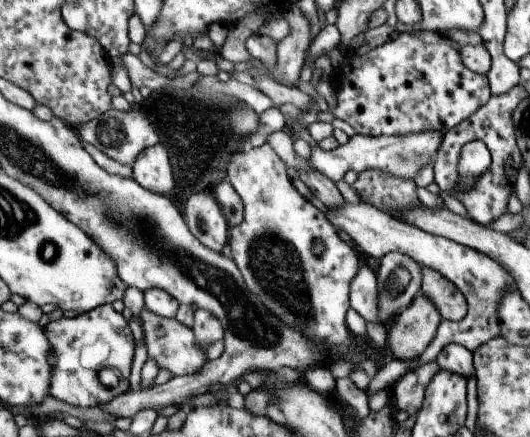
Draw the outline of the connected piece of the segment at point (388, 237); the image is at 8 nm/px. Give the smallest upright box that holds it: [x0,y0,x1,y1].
[328,201,514,398]

